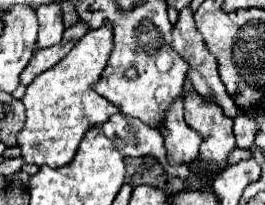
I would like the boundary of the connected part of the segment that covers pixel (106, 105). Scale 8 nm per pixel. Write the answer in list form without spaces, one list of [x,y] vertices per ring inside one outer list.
[[[108,23],[96,31],[88,31],[60,63],[38,75],[28,85],[22,99],[26,107],[26,123],[18,135],[18,147],[22,149],[22,159],[26,163],[64,167],[74,159],[84,133],[118,113],[118,107],[90,87],[100,79],[112,51],[112,43],[112,27]]]

